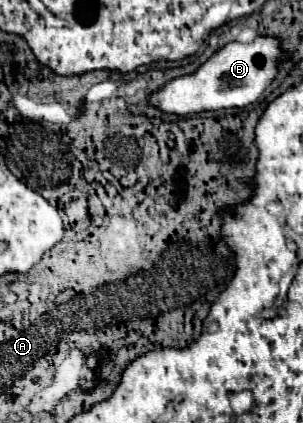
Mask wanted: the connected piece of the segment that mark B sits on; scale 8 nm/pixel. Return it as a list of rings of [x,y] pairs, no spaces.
[[[258,36],[250,44],[230,42],[220,48],[208,62],[204,62],[194,74],[176,78],[168,82],[160,92],[150,96],[150,104],[158,106],[162,112],[170,114],[192,114],[202,110],[222,110],[222,108],[242,108],[256,102],[266,86],[276,76],[276,66],[284,60],[278,38]]]

